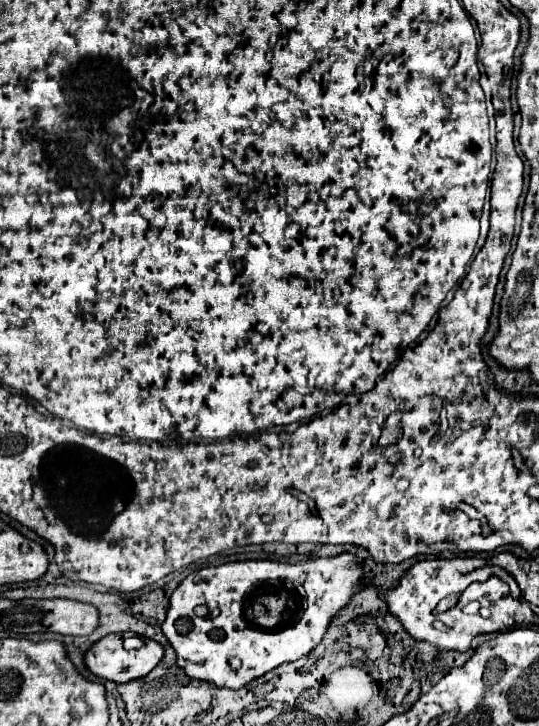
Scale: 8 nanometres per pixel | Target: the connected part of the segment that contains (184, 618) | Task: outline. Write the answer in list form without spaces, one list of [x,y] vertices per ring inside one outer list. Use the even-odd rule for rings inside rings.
[[[344,553],[338,557],[328,559],[316,559],[306,561],[298,565],[290,563],[274,563],[274,561],[238,561],[238,563],[226,563],[220,567],[206,567],[200,569],[196,579],[192,579],[192,573],[176,587],[176,591],[170,597],[170,607],[166,613],[166,619],[162,623],[162,633],[170,641],[170,645],[176,651],[176,663],[186,671],[192,679],[202,679],[216,683],[218,687],[228,689],[240,689],[248,685],[250,681],[262,677],[264,673],[272,671],[274,667],[282,663],[290,663],[300,659],[302,655],[310,653],[322,639],[324,631],[328,629],[330,619],[352,599],[356,589],[362,587],[362,567],[356,561],[354,555]],[[260,599],[260,605],[266,607],[266,617],[248,617],[248,605]],[[206,605],[208,609],[220,609],[218,617],[198,617],[194,613],[194,607]],[[230,659],[240,659],[240,669],[230,667]]]

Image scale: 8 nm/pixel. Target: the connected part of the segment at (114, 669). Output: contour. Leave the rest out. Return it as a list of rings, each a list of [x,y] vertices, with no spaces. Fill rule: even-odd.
[[[112,633],[112,635],[106,635],[102,637],[100,641],[96,641],[88,651],[86,651],[86,667],[98,675],[98,677],[104,677],[108,681],[114,681],[114,683],[128,683],[128,681],[134,681],[134,679],[140,679],[144,675],[148,675],[164,657],[164,649],[160,643],[152,641],[152,639],[142,639],[144,641],[144,647],[142,649],[136,649],[136,651],[126,651],[122,647],[122,641],[126,639],[126,633]]]

